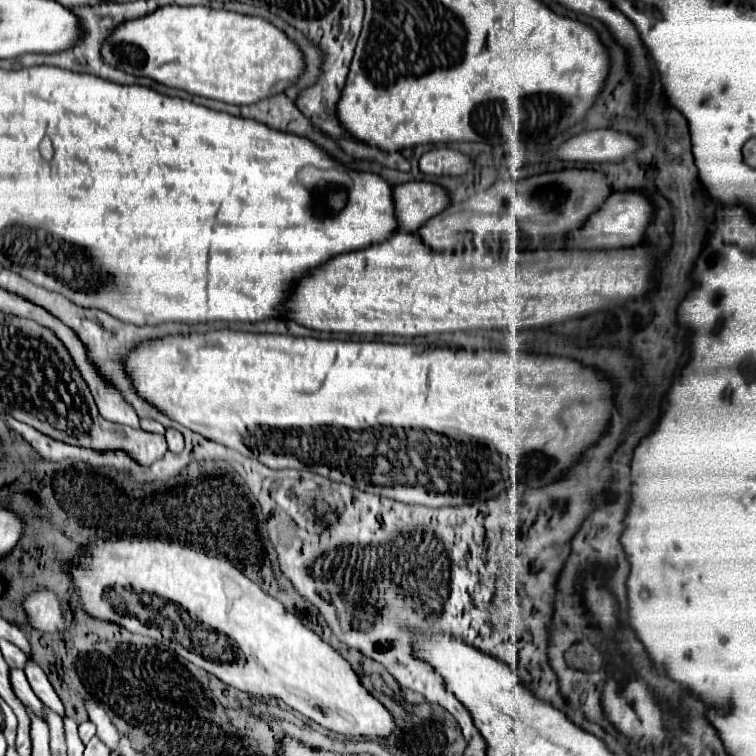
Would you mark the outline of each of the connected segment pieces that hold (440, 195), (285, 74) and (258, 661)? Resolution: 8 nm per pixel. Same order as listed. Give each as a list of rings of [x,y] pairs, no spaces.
[[[407,182],[407,184],[395,186],[393,188],[393,198],[395,198],[399,230],[407,230],[407,232],[417,232],[427,220],[441,214],[451,204],[449,192],[443,186],[433,184],[433,182]]]
[[[163,6],[145,18],[125,22],[115,30],[115,34],[111,34],[111,38],[107,38],[107,46],[103,46],[101,54],[107,62],[127,70],[129,74],[149,76],[165,86],[239,106],[255,104],[285,92],[289,86],[297,84],[305,72],[305,56],[301,48],[275,24],[259,16],[213,10],[207,6]]]
[[[117,540],[117,542],[93,542],[89,548],[87,548],[87,554],[83,558],[77,560],[77,566],[73,568],[73,582],[75,582],[75,588],[79,590],[79,596],[81,596],[81,602],[83,602],[83,608],[95,616],[95,618],[101,618],[101,620],[107,620],[107,622],[115,622],[123,628],[127,628],[129,632],[133,634],[143,634],[143,636],[149,636],[149,638],[155,638],[159,642],[163,642],[167,648],[171,648],[173,652],[177,652],[179,656],[187,658],[189,662],[193,662],[195,666],[215,674],[219,680],[223,680],[225,684],[229,686],[235,686],[243,692],[249,692],[249,694],[255,694],[255,696],[273,696],[273,698],[279,698],[283,700],[289,708],[293,708],[295,712],[301,712],[303,716],[307,716],[309,720],[317,722],[319,726],[331,730],[331,732],[337,732],[337,734],[343,734],[345,738],[357,738],[357,736],[363,736],[363,738],[387,738],[391,736],[391,732],[395,730],[395,718],[393,714],[377,700],[373,698],[367,688],[361,684],[357,672],[351,668],[351,664],[331,646],[327,644],[323,638],[319,638],[313,630],[309,630],[307,626],[301,624],[301,620],[291,614],[289,610],[285,610],[285,606],[275,600],[273,596],[265,594],[255,582],[251,582],[239,568],[235,568],[229,560],[219,560],[219,558],[211,558],[207,556],[205,552],[197,552],[197,550],[191,550],[187,546],[179,546],[179,544],[169,544],[169,542],[155,542],[155,540]]]

